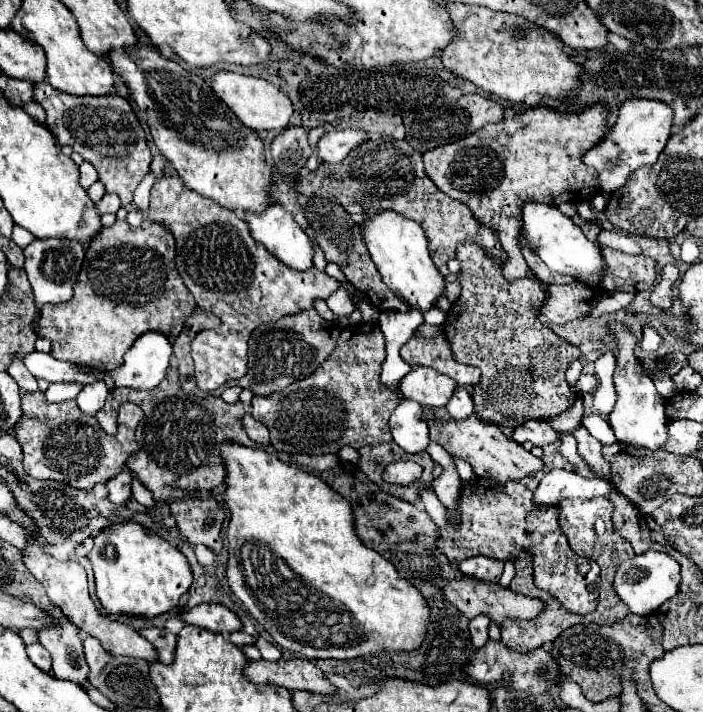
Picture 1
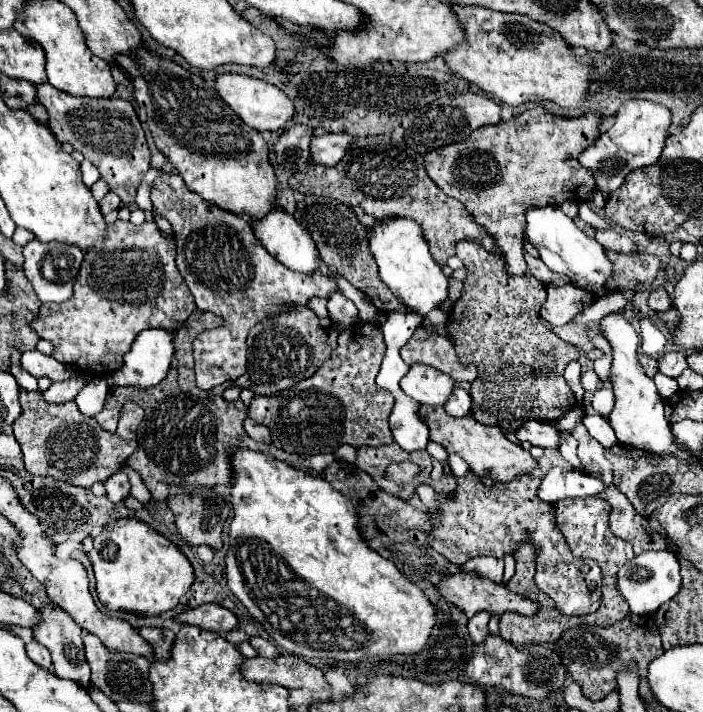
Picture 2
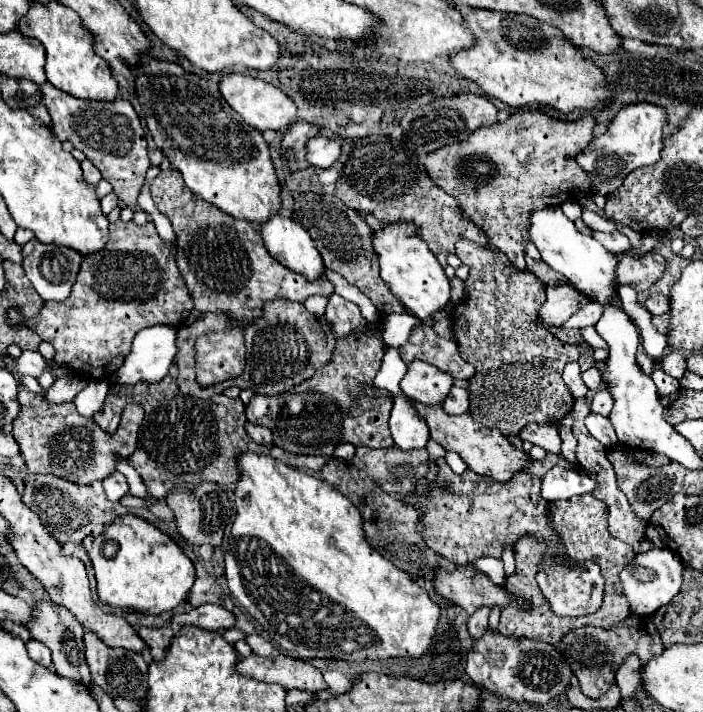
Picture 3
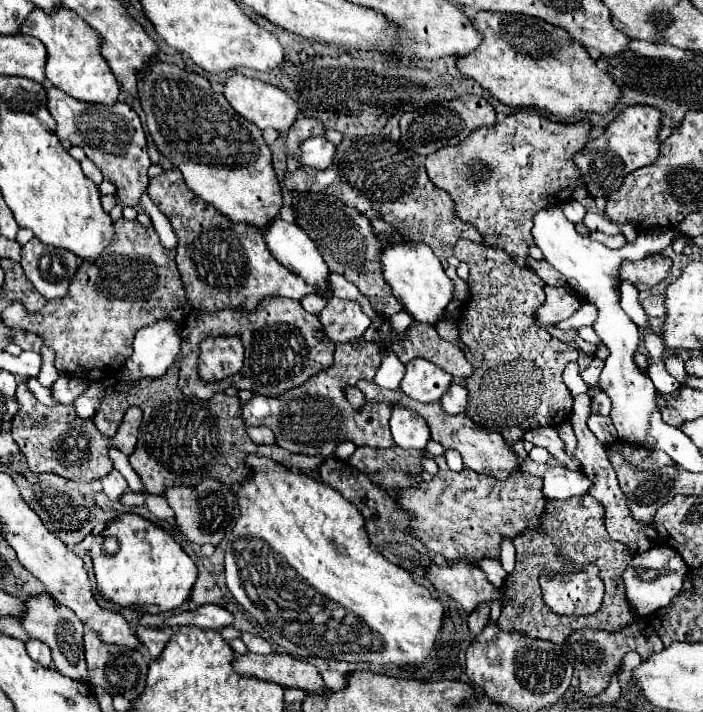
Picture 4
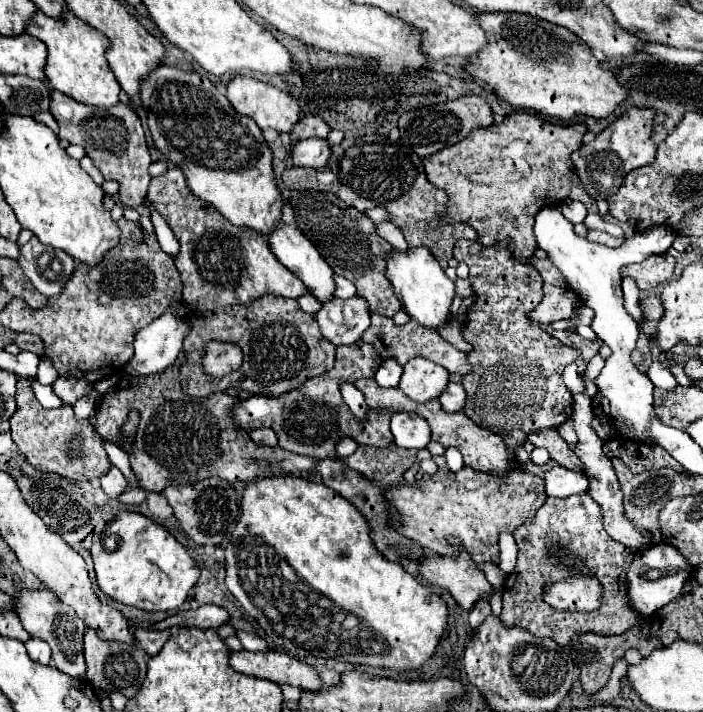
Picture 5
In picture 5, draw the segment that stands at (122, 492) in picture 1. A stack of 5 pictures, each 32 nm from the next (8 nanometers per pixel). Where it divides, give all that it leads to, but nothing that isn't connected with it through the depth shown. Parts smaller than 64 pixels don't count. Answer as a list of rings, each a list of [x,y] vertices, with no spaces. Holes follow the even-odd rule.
[[[112,466],[110,472],[104,474],[100,480],[102,480],[102,490],[104,490],[110,498],[118,498],[122,492],[128,490],[126,478],[124,478],[122,472],[120,472],[118,468],[114,468],[114,466]]]

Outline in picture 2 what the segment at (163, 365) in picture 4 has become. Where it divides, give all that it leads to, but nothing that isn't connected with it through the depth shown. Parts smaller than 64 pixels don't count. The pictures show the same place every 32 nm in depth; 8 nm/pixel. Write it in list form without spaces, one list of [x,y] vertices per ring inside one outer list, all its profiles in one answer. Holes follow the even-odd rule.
[[[160,328],[144,330],[136,336],[124,364],[106,376],[108,386],[150,388],[168,374],[174,356],[174,336]]]

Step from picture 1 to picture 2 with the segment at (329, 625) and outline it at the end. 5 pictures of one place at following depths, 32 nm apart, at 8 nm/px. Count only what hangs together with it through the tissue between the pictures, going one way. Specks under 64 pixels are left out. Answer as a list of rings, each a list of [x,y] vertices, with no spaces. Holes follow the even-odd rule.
[[[234,448],[230,452],[230,466],[234,518],[228,532],[228,586],[282,650],[306,660],[332,658],[354,662],[366,656],[412,654],[424,648],[434,624],[434,606],[392,562],[360,540],[356,510],[346,496],[332,490],[324,478],[288,466],[264,452]]]

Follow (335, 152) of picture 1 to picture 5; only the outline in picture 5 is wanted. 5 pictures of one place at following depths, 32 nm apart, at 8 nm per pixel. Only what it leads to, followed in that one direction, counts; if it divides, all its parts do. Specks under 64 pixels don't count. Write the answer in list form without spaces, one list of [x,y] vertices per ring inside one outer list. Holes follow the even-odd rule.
[[[308,138],[296,142],[296,146],[290,148],[292,162],[296,166],[310,166],[310,168],[324,168],[330,160],[332,146],[324,138]]]

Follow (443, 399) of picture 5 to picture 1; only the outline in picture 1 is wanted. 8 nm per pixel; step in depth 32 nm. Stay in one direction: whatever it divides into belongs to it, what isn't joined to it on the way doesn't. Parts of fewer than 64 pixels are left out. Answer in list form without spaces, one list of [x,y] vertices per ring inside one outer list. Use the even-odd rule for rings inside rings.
[[[458,386],[456,392],[454,392],[454,396],[452,396],[452,400],[448,402],[446,410],[456,420],[466,420],[468,416],[472,416],[474,414],[474,404],[472,404],[470,392],[466,388]]]

